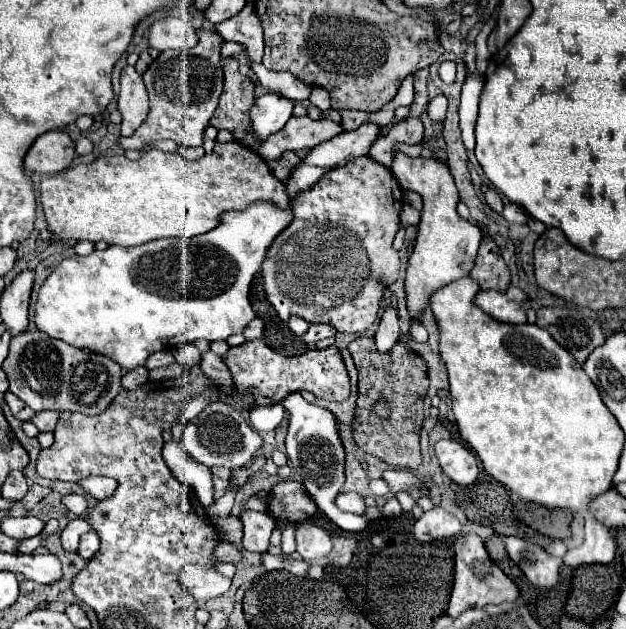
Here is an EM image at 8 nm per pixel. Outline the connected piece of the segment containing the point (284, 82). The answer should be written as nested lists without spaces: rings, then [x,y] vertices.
[[[252,65],[260,85],[264,85],[268,91],[280,93],[288,99],[296,99],[296,101],[306,101],[310,97],[310,87],[300,83],[298,79],[294,79],[294,75],[290,73],[276,73],[266,69],[264,65]]]

